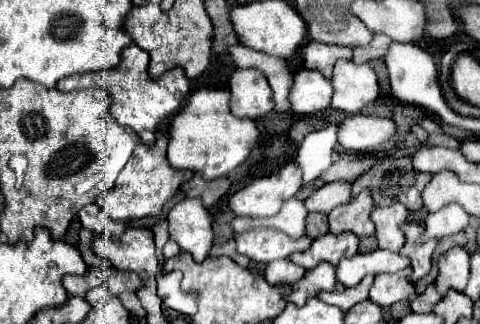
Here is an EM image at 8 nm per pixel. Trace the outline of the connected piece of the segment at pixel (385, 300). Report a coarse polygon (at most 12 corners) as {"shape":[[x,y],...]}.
{"shape":[[378,274],[370,300],[390,306],[416,296],[400,274]]}

